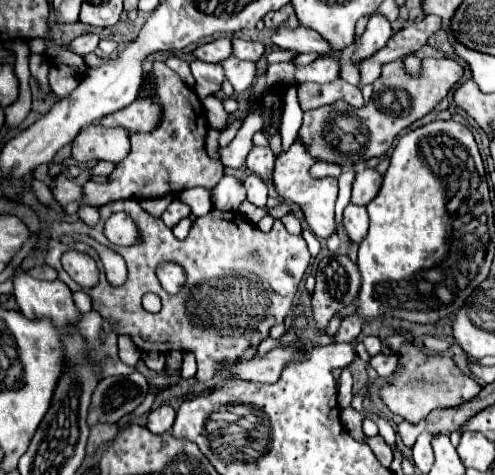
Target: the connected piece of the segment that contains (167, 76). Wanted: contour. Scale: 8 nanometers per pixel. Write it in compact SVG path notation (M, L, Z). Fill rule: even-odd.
M153 61L153 69L145 73L141 91L151 85L151 99L161 107L161 121L151 133L131 133L131 153L125 161L117 163L113 173L105 183L85 183L87 203L101 207L119 199L157 199L165 195L175 195L191 187L213 189L223 177L223 165L211 161L205 151L205 137L209 131L207 119L203 117L203 105L197 93L181 81L181 77L171 71L163 61Z

